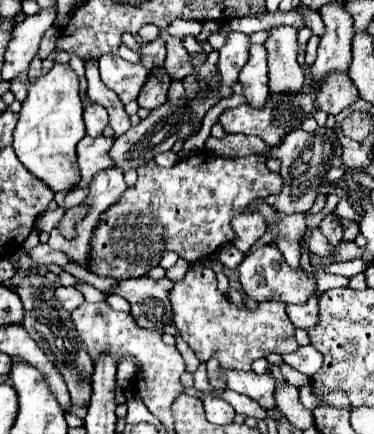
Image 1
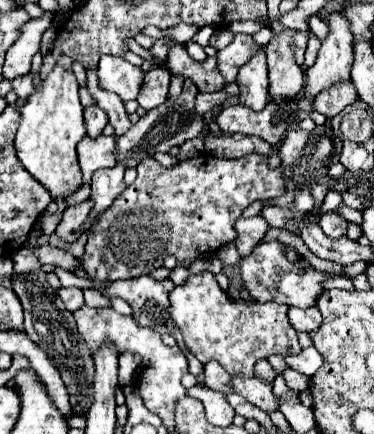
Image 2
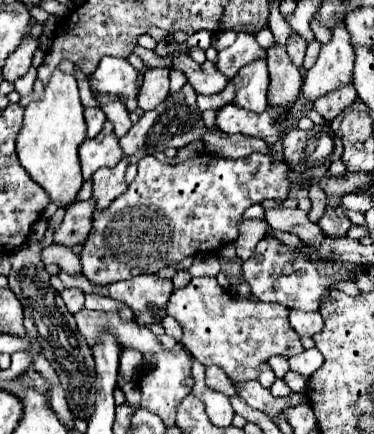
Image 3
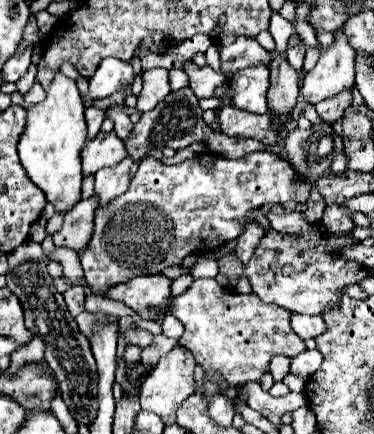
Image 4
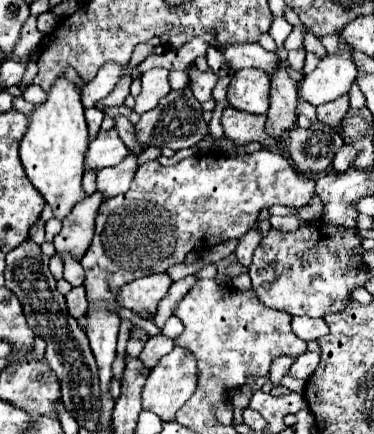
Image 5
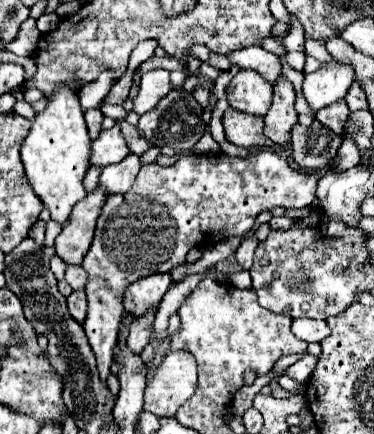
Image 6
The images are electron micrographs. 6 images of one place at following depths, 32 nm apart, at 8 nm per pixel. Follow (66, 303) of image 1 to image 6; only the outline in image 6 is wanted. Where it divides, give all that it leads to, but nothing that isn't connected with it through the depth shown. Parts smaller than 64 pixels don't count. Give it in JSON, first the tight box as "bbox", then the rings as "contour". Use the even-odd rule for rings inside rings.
{"bbox":[66,290,86,322],"contour":[[[74,290],[66,300],[68,300],[68,310],[70,310],[70,314],[72,314],[78,322],[82,322],[82,320],[86,318],[86,296],[84,296],[84,290]]]}

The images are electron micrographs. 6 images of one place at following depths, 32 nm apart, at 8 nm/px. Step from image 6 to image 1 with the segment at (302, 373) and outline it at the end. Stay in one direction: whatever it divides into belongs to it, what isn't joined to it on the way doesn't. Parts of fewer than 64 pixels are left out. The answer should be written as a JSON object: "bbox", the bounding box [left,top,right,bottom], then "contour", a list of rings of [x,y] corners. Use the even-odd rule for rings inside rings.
{"bbox":[282,344,322,376],"contour":[[[310,344],[308,346],[300,346],[296,352],[282,354],[282,360],[286,364],[290,364],[292,368],[304,372],[306,376],[312,376],[322,366],[322,354],[318,350],[314,350]]]}

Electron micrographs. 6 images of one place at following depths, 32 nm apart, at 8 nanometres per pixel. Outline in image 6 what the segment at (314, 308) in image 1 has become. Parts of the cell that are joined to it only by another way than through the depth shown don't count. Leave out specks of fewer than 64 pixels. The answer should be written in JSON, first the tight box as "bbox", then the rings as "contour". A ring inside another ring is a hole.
{"bbox":[292,318,330,342],"contour":[[[300,318],[292,322],[292,332],[296,338],[304,342],[320,342],[328,336],[330,328],[324,320],[312,320],[312,318]]]}

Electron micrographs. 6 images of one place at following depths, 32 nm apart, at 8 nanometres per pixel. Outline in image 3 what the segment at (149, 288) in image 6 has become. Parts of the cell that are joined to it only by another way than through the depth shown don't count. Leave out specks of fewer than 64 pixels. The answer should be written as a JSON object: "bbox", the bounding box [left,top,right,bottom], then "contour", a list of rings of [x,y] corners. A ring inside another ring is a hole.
{"bbox":[58,271,174,326],"contour":[[[60,271],[58,277],[61,279],[66,288],[78,287],[85,294],[94,292],[102,294],[102,296],[110,296],[114,300],[122,300],[124,304],[128,304],[134,312],[134,318],[140,326],[148,326],[148,324],[160,324],[166,318],[166,306],[168,306],[168,298],[174,290],[172,280],[162,280],[156,276],[136,276],[132,280],[124,280],[124,282],[116,282],[116,284],[106,284],[106,286],[97,286],[87,280],[84,275],[72,277],[63,271]]]}

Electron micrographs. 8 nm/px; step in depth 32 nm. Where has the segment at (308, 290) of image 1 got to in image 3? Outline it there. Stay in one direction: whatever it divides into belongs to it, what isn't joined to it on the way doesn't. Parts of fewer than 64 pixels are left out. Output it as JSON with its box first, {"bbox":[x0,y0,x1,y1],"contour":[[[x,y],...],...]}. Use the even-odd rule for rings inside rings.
{"bbox":[242,238,354,310],"contour":[[[264,238],[258,242],[254,254],[242,262],[242,272],[244,272],[244,280],[248,282],[252,296],[256,296],[262,302],[276,302],[282,304],[286,308],[296,308],[296,310],[318,310],[322,298],[328,296],[330,286],[336,280],[354,280],[354,272],[350,268],[354,266],[346,266],[340,262],[330,262],[328,266],[318,266],[312,260],[318,258],[316,252],[308,250],[310,256],[288,248],[286,244],[282,244],[278,238]]]}

